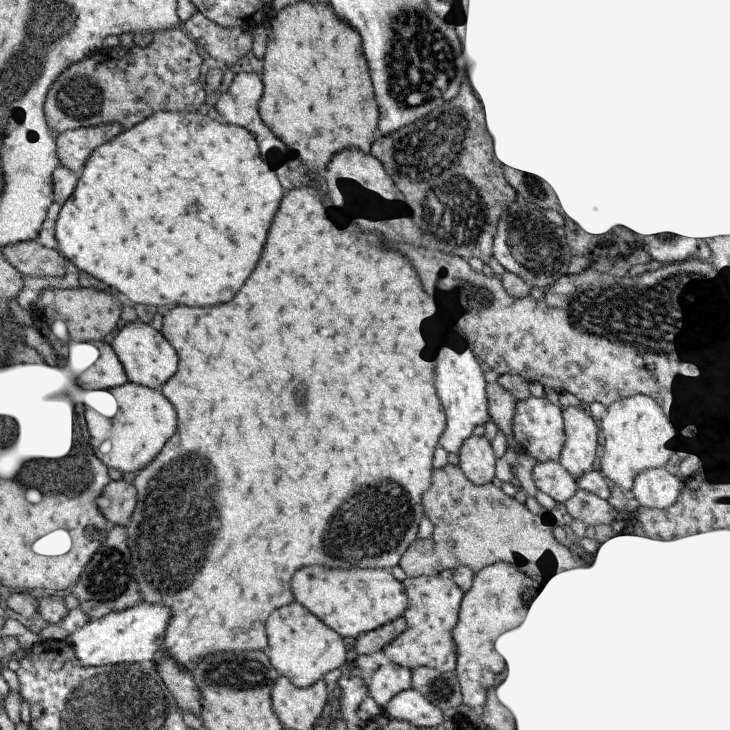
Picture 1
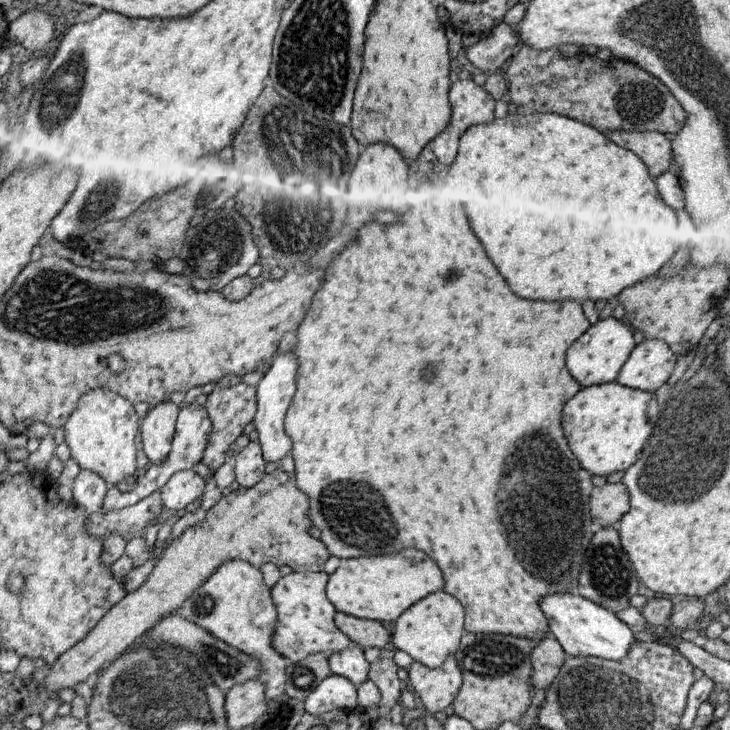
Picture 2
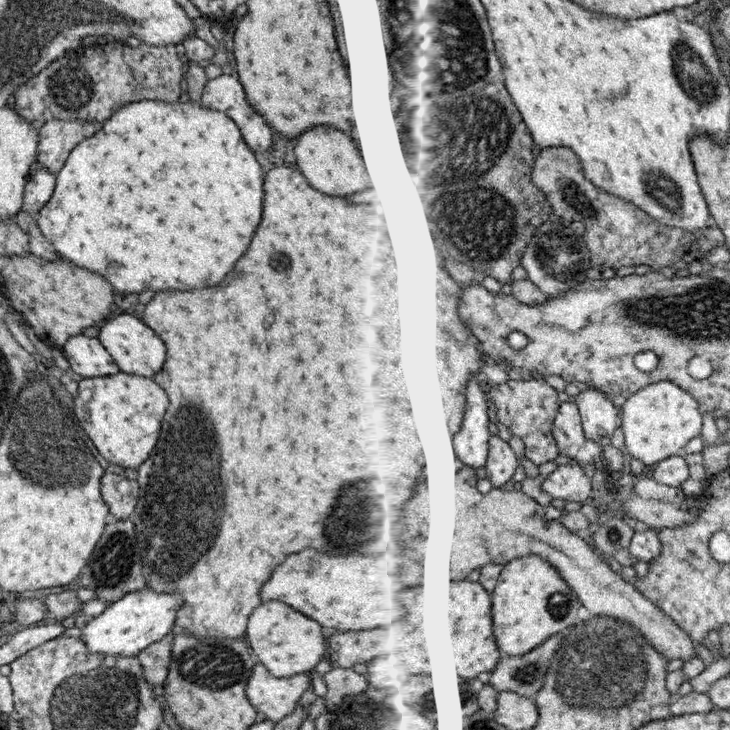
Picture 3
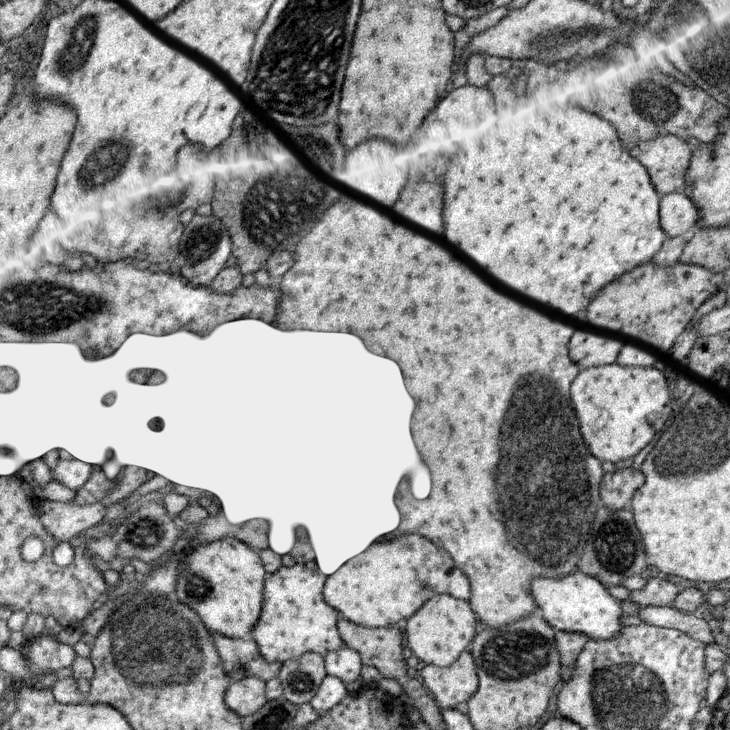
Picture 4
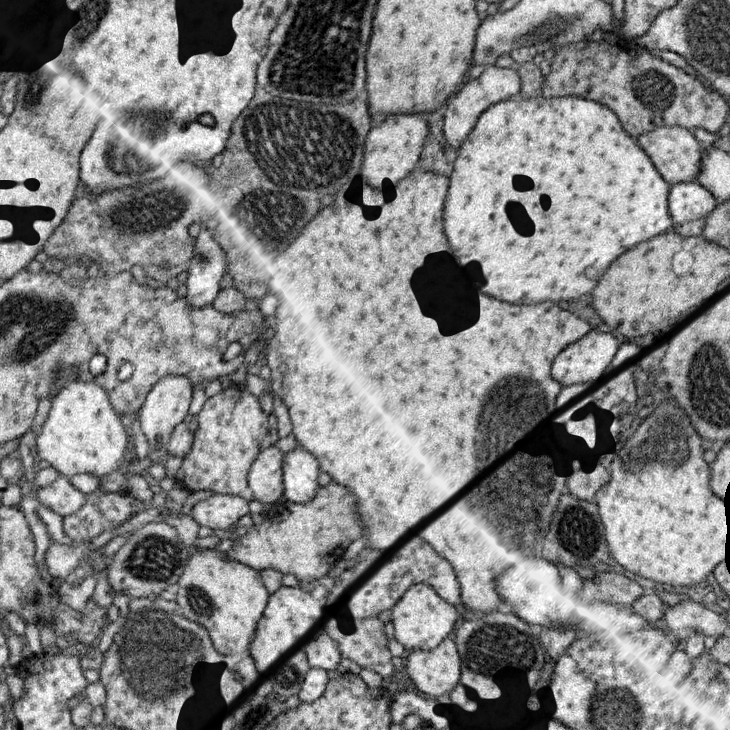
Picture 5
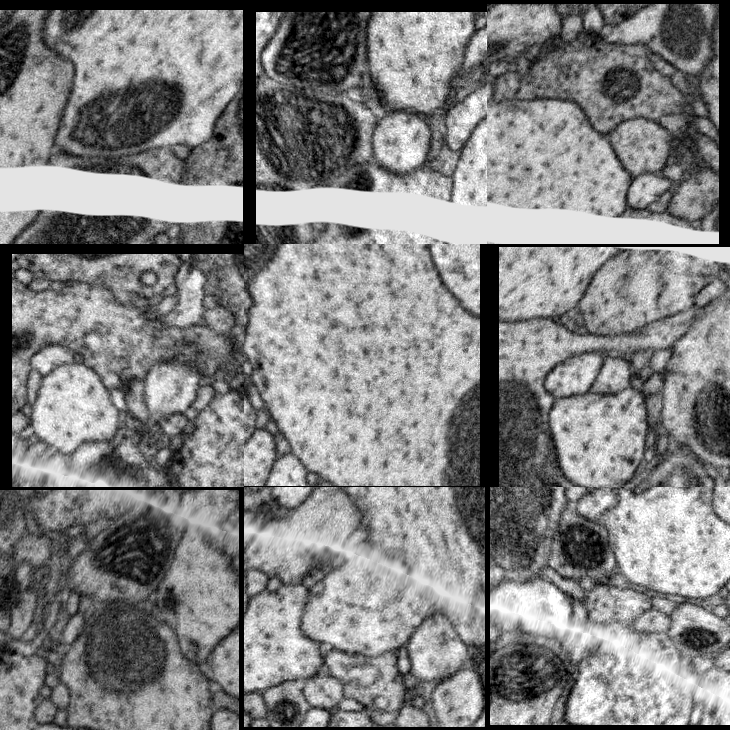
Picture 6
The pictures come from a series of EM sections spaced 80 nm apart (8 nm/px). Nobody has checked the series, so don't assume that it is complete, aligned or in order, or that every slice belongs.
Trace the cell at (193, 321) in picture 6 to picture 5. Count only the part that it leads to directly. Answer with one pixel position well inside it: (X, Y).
(205, 273)

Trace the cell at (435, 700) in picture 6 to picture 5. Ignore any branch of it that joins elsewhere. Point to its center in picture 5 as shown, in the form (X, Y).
(435, 672)

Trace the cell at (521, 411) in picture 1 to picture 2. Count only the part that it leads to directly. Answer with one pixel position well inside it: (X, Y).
(191, 433)

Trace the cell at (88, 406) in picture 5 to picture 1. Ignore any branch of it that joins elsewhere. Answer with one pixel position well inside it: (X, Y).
(638, 437)

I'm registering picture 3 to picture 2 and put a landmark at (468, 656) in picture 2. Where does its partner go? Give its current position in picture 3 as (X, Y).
(241, 669)

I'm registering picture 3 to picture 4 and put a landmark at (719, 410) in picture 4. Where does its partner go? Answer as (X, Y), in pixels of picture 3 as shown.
(24, 420)

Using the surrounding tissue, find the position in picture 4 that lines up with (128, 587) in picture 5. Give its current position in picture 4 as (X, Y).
(120, 560)

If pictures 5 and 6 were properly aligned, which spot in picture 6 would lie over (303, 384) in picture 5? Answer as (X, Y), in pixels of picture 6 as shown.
(287, 383)

